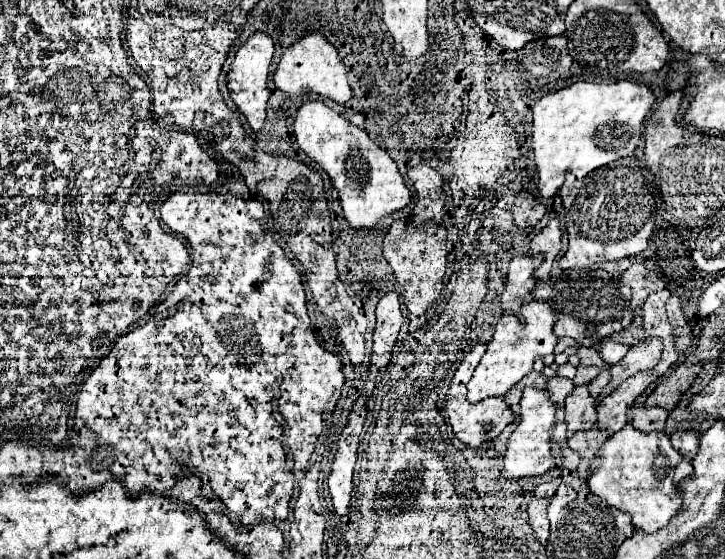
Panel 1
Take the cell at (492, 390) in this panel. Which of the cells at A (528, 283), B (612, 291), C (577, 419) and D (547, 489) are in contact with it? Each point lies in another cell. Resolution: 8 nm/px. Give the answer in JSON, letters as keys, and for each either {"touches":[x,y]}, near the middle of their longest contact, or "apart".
{"A":{"touches":[516,316]},"B":{"touches":[556,318]},"C":"apart","D":"apart"}

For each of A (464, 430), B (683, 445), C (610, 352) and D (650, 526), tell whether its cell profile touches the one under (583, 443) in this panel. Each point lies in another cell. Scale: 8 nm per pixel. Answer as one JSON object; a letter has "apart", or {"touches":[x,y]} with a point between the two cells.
{"A":"apart","B":"apart","C":"apart","D":{"touches":[596,456]}}

